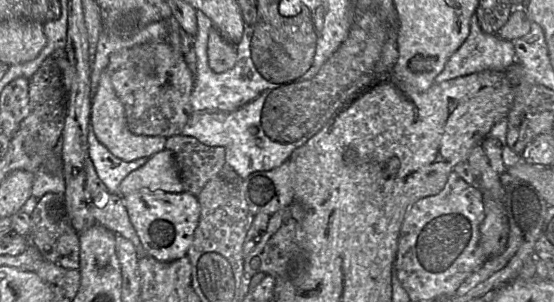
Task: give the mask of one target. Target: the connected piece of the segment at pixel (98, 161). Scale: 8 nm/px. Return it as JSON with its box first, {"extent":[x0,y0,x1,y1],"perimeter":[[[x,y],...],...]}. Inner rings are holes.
{"extent":[88,127,147,195],"perimeter":[[[91,127],[88,133],[88,156],[108,191],[117,195],[121,195],[119,186],[122,180],[147,161],[147,158],[125,161],[115,156],[97,139]]]}

